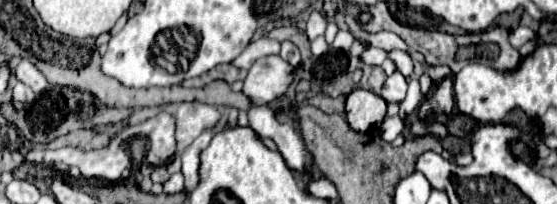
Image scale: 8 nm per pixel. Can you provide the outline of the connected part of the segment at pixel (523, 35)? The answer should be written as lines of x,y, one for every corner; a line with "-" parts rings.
517,27
515,31
511,31
509,41
513,43
513,47
521,47
525,41
529,41
529,39
533,39
533,37
535,37
535,33
533,33
529,27

